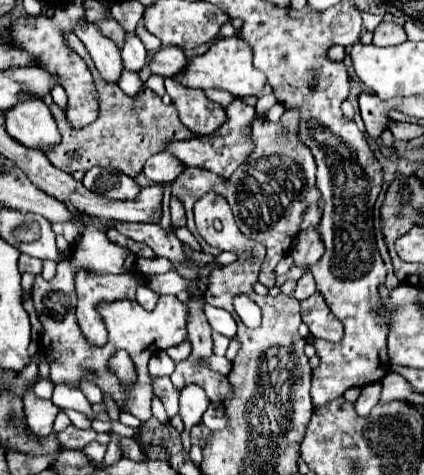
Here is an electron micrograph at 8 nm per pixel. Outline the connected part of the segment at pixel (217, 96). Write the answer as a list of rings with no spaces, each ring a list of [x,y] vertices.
[[[210,89],[210,91],[204,91],[204,93],[206,93],[214,103],[220,103],[220,105],[228,105],[228,103],[232,103],[232,99],[234,99],[234,97],[228,95],[224,89],[220,89],[220,91],[218,91],[218,89]]]

